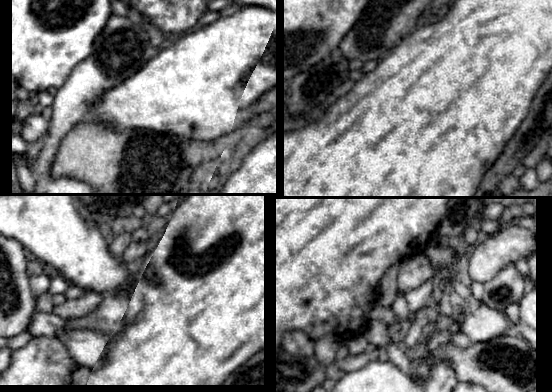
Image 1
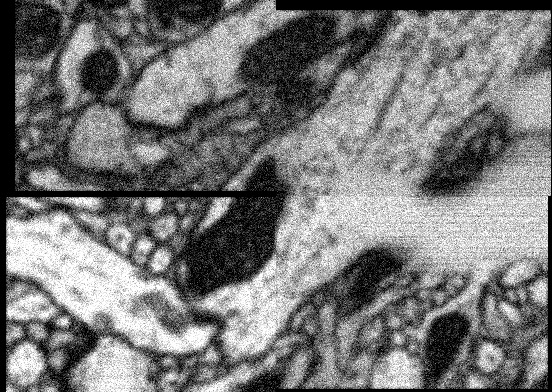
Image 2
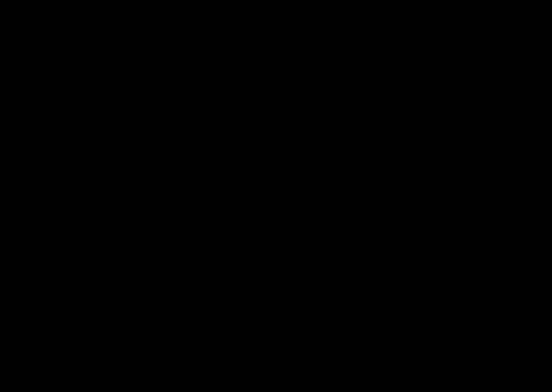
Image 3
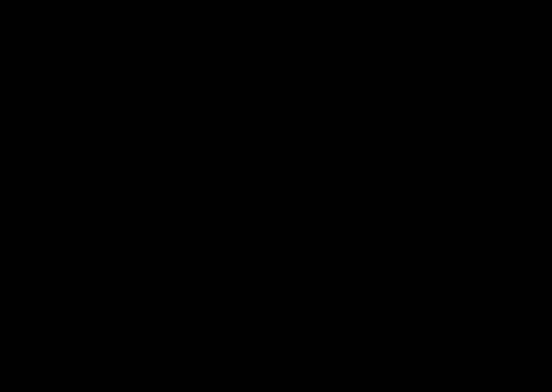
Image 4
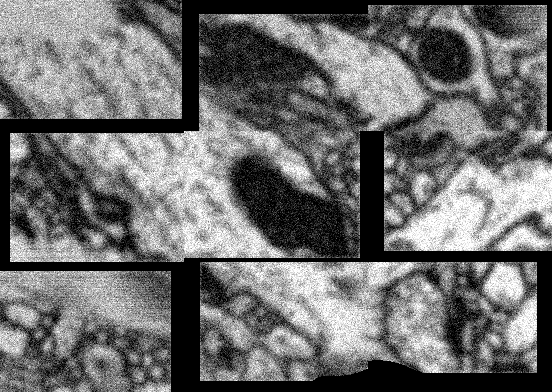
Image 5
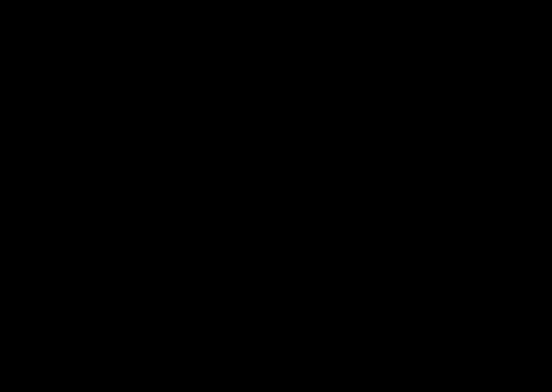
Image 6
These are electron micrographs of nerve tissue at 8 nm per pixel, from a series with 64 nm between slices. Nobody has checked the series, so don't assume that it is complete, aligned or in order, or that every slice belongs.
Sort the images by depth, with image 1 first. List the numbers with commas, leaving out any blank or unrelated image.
1, 5, 2

